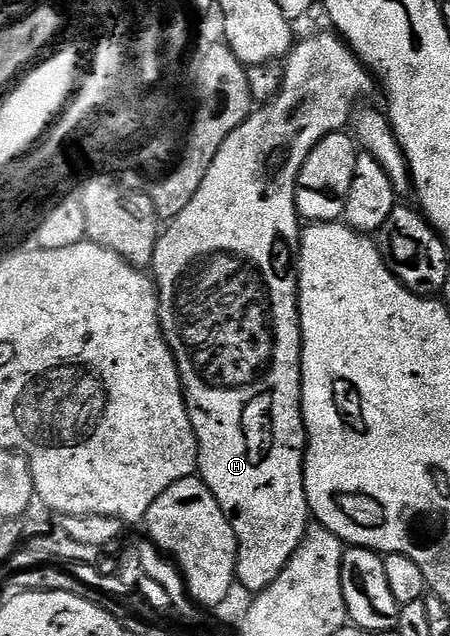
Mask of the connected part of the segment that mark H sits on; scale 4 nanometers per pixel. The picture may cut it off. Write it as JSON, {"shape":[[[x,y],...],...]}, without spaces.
{"shape":[[[330,30],[320,35],[311,35],[292,46],[286,56],[283,68],[283,83],[279,86],[279,94],[272,97],[271,102],[262,104],[252,110],[250,117],[241,124],[229,137],[225,137],[225,145],[217,153],[213,165],[209,165],[209,173],[205,173],[205,181],[201,181],[201,189],[193,196],[193,201],[185,205],[182,213],[166,224],[155,247],[155,256],[151,258],[150,270],[153,282],[159,292],[159,329],[163,339],[169,345],[173,357],[177,361],[179,376],[183,382],[183,396],[187,402],[189,421],[193,425],[193,433],[199,442],[198,478],[217,497],[217,505],[221,505],[221,513],[233,525],[233,533],[237,537],[239,552],[235,562],[235,578],[238,586],[250,593],[264,591],[277,577],[297,553],[301,541],[305,537],[309,520],[312,518],[307,506],[307,494],[303,484],[303,461],[307,457],[307,430],[303,424],[303,334],[299,324],[299,236],[301,220],[299,210],[295,207],[295,178],[299,176],[301,165],[305,165],[305,157],[317,146],[325,136],[334,131],[343,131],[352,122],[353,112],[357,104],[371,90],[376,90],[377,83],[363,62],[355,56],[354,51],[343,42],[338,34]]]}

